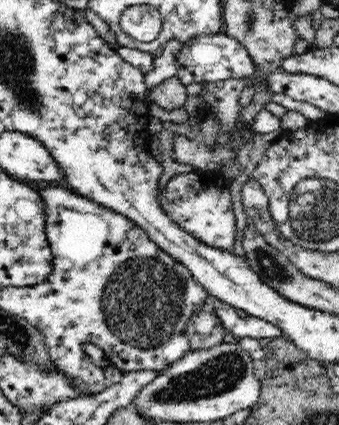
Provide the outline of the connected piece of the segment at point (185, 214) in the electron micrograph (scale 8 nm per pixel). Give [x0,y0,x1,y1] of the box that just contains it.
[160,171,237,251]

